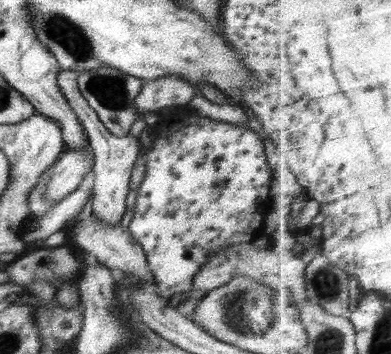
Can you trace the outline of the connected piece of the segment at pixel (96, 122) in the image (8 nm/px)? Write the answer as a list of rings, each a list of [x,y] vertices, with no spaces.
[[[60,69],[58,77],[56,77],[56,84],[58,84],[60,92],[64,94],[68,106],[74,110],[80,126],[84,128],[87,144],[94,155],[92,167],[94,182],[92,182],[91,191],[92,202],[89,203],[89,206],[94,210],[96,220],[100,220],[106,226],[118,226],[118,224],[121,224],[122,216],[126,212],[126,196],[130,190],[130,175],[132,175],[132,169],[137,162],[141,143],[136,136],[129,134],[123,137],[113,135],[104,126],[104,123],[100,122],[97,112],[90,107],[78,88],[78,75],[79,72],[74,70]]]

